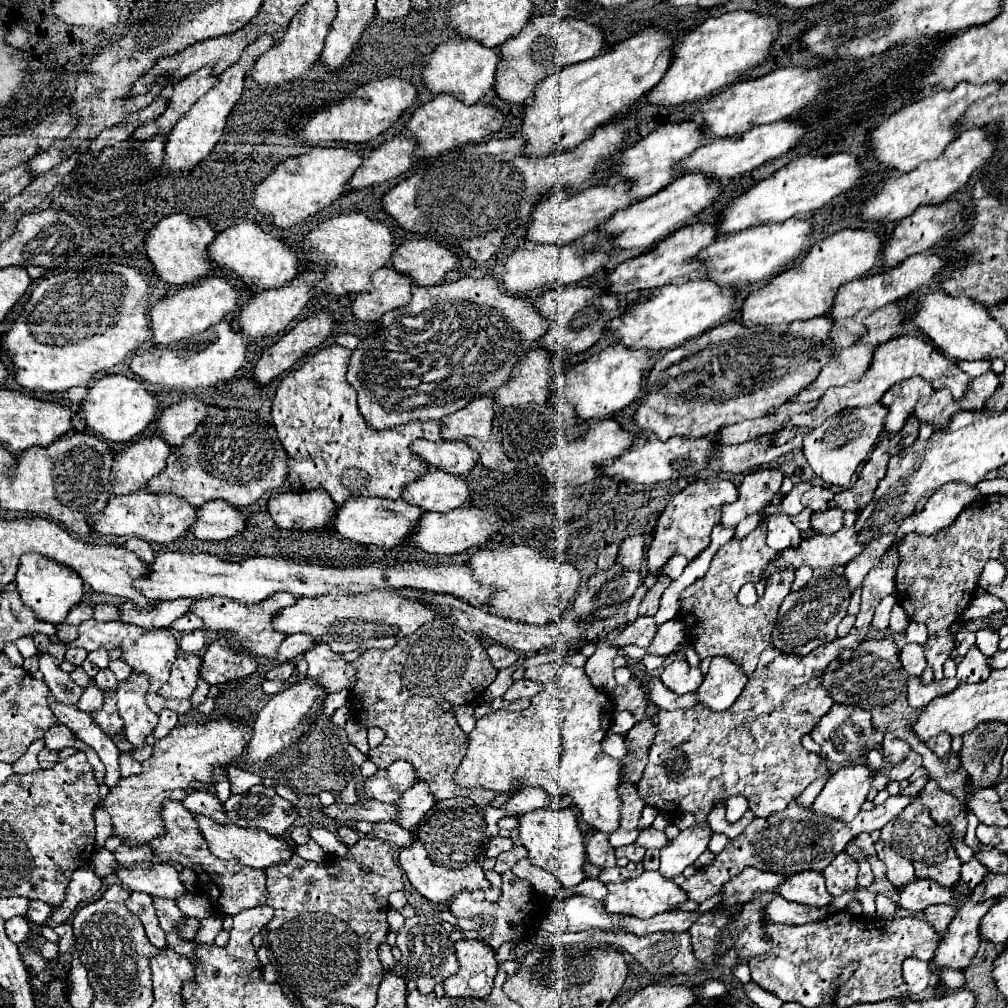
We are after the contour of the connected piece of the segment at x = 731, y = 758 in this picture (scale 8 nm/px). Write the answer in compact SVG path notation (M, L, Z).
M891 551L887 557L881 559L881 563L867 573L861 589L861 609L857 613L855 625L847 637L835 639L829 645L813 649L809 655L787 655L779 653L779 649L765 649L761 653L759 665L753 675L749 675L747 685L741 691L741 697L737 701L721 711L707 711L701 705L695 705L695 709L679 709L679 711L657 711L653 715L657 735L649 747L649 761L641 775L641 779L635 783L639 797L657 811L665 813L691 813L695 815L695 823L703 825L707 823L707 815L723 805L733 795L743 795L749 801L749 809L755 813L755 817L771 817L779 815L793 799L797 799L807 785L811 785L815 779L829 773L827 763L821 755L809 753L801 745L801 737L805 733L811 733L813 725L819 721L821 715L825 715L833 699L831 695L821 687L819 671L825 671L825 667L843 651L843 649L855 649L863 639L871 625L873 611L879 605L879 601L885 595L895 593L895 567L899 563L897 551Z

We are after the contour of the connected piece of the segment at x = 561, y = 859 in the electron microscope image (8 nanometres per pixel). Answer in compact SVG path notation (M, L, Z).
M539 809L539 811L531 811L521 815L521 823L519 823L519 841L527 847L529 855L527 859L553 873L555 877L559 877L561 887L571 889L577 883L581 883L585 879L585 843L583 843L583 835L577 827L577 819L575 813L571 809L559 809L559 811L551 811L551 809Z

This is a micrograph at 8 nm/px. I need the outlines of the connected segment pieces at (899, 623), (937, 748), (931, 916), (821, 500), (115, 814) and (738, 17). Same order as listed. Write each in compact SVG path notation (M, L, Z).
M895 605L895 607L893 607L893 611L891 611L889 629L891 629L893 633L901 633L901 631L905 631L907 623L909 623L909 617L907 617L907 613L903 611L903 607L901 607L901 605Z
M947 733L929 739L925 745L927 745L941 761L947 761L947 757L949 757L949 753L951 753L951 737L949 737Z
M929 905L925 909L925 917L927 917L927 923L937 933L943 933L947 929L947 925L951 923L951 919L955 917L955 909L951 905Z
M815 486L803 495L803 505L809 507L811 511L823 511L823 509L828 509L828 506L825 505L825 503L827 503L829 499L832 499L833 496L834 493L828 488Z
M229 719L175 725L165 739L155 743L153 755L143 763L143 771L139 775L121 779L103 799L101 809L111 815L113 837L123 837L123 843L145 845L153 837L163 835L163 799L169 797L173 801L183 801L187 793L197 789L197 783L215 783L215 777L211 773L213 765L219 763L225 769L227 765L231 765L231 761L237 761L249 739L251 727Z
M731 11L717 19L707 19L705 23L701 23L699 27L695 27L693 31L685 33L679 39L679 43L675 45L675 59L671 63L671 69L653 87L653 91L649 93L649 101L653 105L681 105L681 103L697 101L701 97L707 97L707 95L727 87L729 83L739 79L743 73L751 71L759 65L765 65L777 35L779 35L779 23L775 21L775 17L759 15L755 11Z

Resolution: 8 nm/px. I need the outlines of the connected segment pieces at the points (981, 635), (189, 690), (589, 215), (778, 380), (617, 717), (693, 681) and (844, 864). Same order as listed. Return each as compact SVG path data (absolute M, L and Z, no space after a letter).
M983 629L977 633L977 647L985 651L985 655L993 655L997 651L997 641L999 641L999 635L993 629Z
M177 655L169 681L157 691L165 699L189 699L197 689L201 659L197 655Z
M619 181L617 185L597 185L589 187L577 195L551 195L549 199L535 205L531 215L531 225L527 227L527 239L535 243L551 243L551 245L565 245L581 239L589 231L595 231L597 225L607 221L607 217L615 215L619 209L631 207L631 181Z
M829 315L787 325L755 327L727 321L699 339L667 351L649 369L643 381L645 399L633 419L637 427L667 441L673 435L715 437L723 427L761 417L811 385L819 369L839 351L831 341L831 327Z
M619 711L613 715L613 721L611 721L611 731L617 733L617 735L627 735L627 731L635 725L635 717L633 713L625 713L625 711Z
M675 659L671 665L665 667L661 681L667 689L671 689L677 695L695 693L703 681L703 673L699 667L689 665L687 659Z
M841 851L825 869L823 877L827 881L827 891L831 895L841 895L857 887L857 861L853 861L845 851Z

